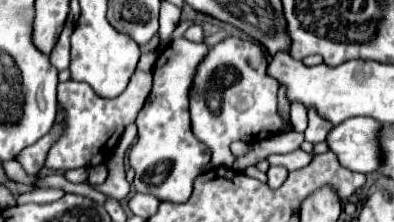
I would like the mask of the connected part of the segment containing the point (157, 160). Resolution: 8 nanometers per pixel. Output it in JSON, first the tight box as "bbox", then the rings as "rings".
{"bbox":[129,38,210,202],"rings":[[[186,38],[172,40],[154,64],[152,92],[136,118],[137,139],[129,150],[129,162],[134,168],[134,186],[138,192],[154,194],[158,200],[186,202],[192,194],[194,180],[206,172],[210,152],[196,140],[190,128],[190,86],[200,62],[206,58],[208,46]]]}

